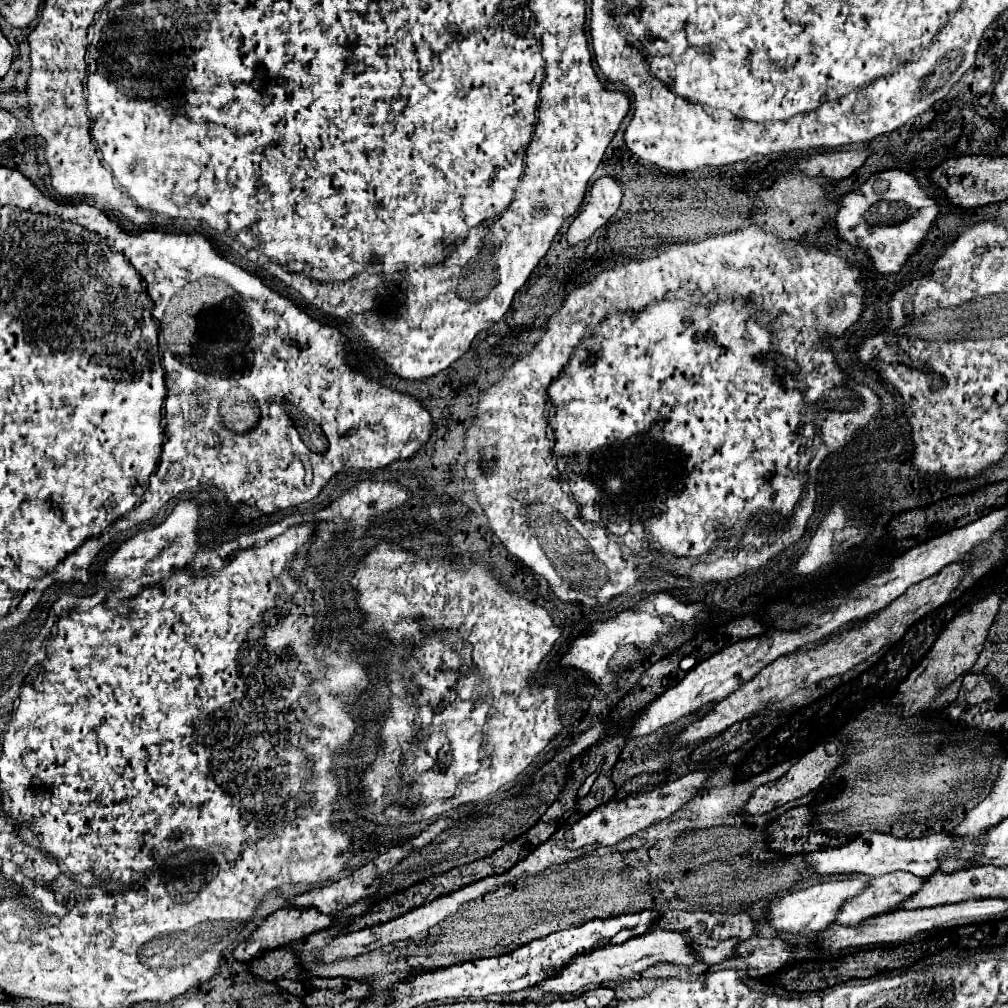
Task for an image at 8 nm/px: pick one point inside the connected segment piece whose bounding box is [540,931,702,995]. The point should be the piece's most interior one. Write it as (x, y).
(613, 962)

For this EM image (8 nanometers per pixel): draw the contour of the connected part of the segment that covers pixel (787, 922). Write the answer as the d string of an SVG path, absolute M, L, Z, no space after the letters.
M848 875L848 877L830 879L826 883L818 883L804 891L788 893L770 905L768 919L772 921L774 927L788 931L788 933L796 933L796 935L808 935L812 931L822 931L836 921L836 915L840 913L840 907L846 903L846 899L860 895L860 891L864 891L864 887L868 887L870 879L872 879L872 875Z

